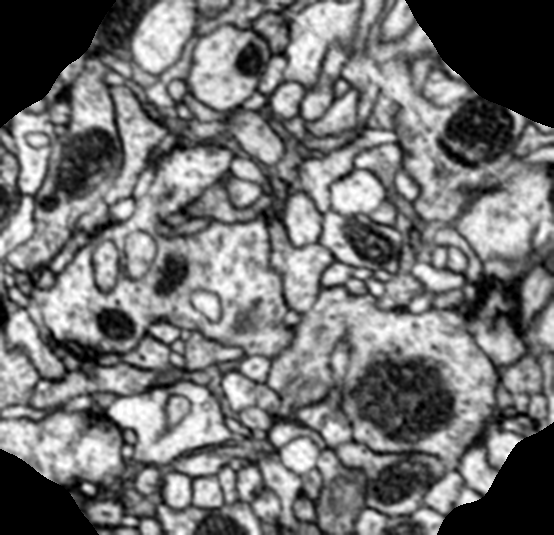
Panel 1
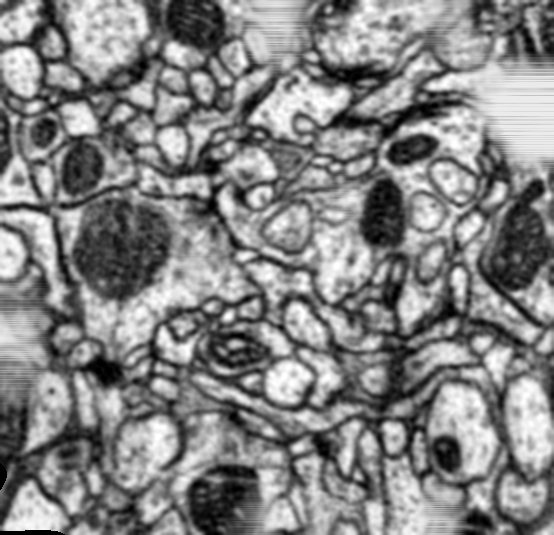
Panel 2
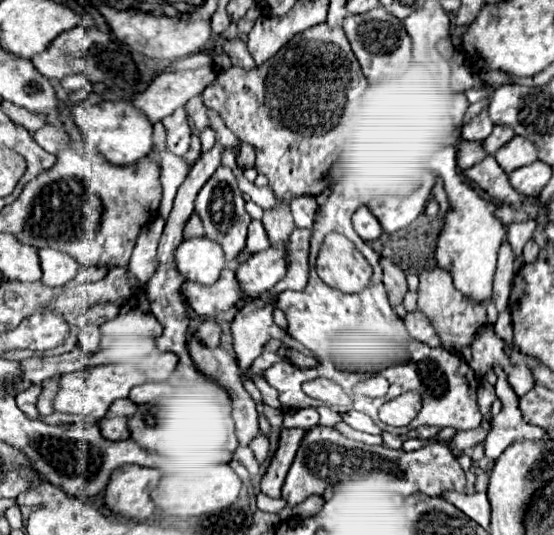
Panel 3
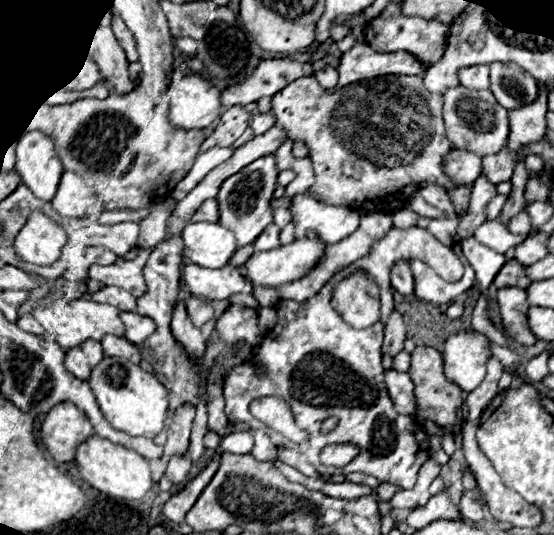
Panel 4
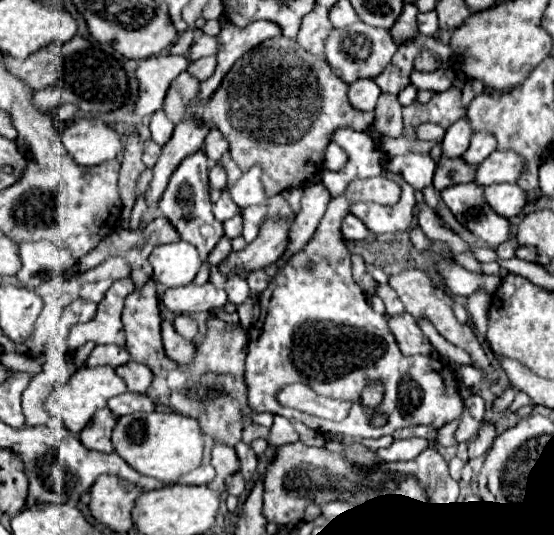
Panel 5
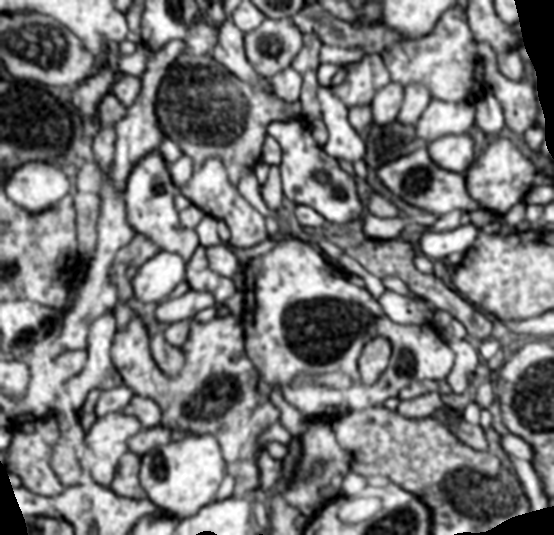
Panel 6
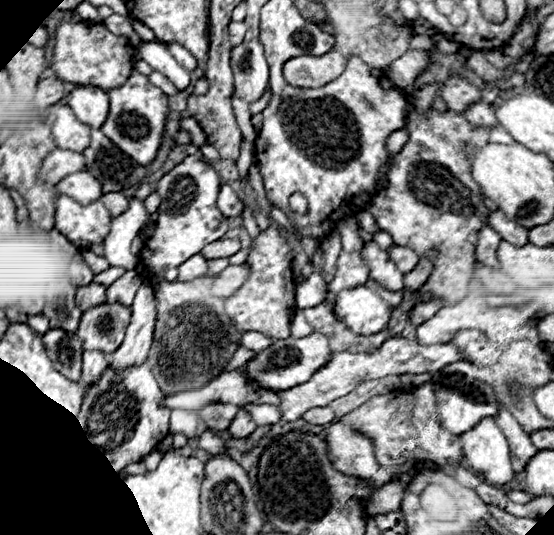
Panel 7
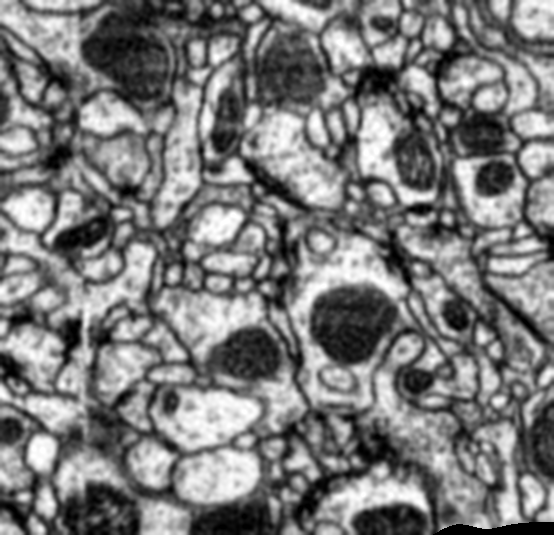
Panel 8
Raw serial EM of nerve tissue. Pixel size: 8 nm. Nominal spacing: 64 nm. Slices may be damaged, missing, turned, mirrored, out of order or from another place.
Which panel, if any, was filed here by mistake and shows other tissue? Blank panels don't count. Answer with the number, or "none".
none

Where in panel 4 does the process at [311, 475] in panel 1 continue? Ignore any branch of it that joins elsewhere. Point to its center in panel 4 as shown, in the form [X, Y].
[499, 170]

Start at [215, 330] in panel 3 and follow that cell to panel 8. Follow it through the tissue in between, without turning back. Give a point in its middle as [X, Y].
[217, 283]

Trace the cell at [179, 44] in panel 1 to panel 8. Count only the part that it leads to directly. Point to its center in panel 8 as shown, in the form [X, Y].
[219, 476]

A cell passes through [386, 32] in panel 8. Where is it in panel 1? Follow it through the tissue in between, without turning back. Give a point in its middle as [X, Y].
[396, 482]

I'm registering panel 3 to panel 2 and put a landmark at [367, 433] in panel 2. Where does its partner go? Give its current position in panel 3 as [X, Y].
[151, 342]

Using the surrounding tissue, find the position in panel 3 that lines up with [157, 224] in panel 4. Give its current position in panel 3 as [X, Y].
[152, 254]

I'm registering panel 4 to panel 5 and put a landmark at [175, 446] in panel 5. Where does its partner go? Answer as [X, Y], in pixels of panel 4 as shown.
[145, 411]

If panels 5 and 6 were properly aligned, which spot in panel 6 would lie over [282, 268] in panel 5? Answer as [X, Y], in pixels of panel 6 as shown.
[258, 259]

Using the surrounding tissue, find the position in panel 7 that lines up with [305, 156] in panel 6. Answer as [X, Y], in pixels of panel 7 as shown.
[175, 234]

